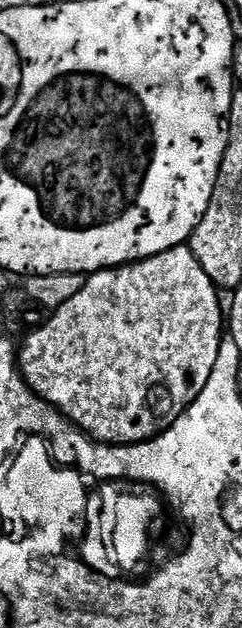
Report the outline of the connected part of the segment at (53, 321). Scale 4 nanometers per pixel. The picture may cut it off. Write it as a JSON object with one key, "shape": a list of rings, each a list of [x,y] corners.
{"shape":[[[188,246],[172,248],[158,256],[139,260],[136,264],[94,272],[86,279],[83,290],[79,290],[75,298],[71,298],[71,302],[63,302],[63,306],[59,306],[40,328],[24,337],[25,345],[22,348],[20,345],[19,348],[21,374],[35,395],[43,398],[53,408],[58,408],[62,416],[68,418],[72,424],[76,424],[90,440],[96,443],[128,446],[153,440],[162,432],[166,432],[195,402],[195,398],[199,398],[203,386],[207,386],[211,378],[211,370],[215,370],[215,362],[219,358],[219,346],[223,339],[223,304],[221,308],[221,300],[217,295],[219,295],[217,285],[211,282],[211,278],[207,278],[203,266],[199,266],[195,254]]]}

